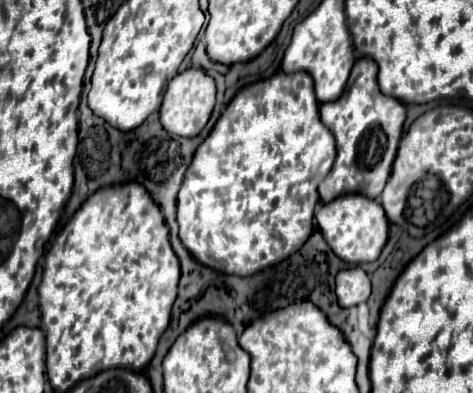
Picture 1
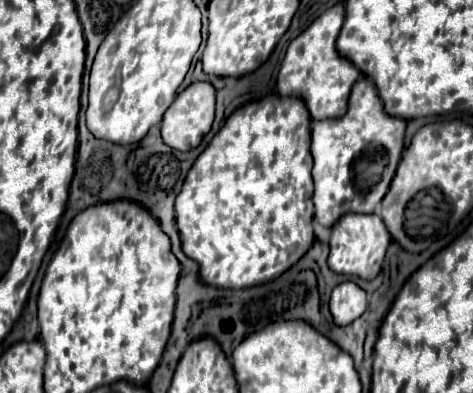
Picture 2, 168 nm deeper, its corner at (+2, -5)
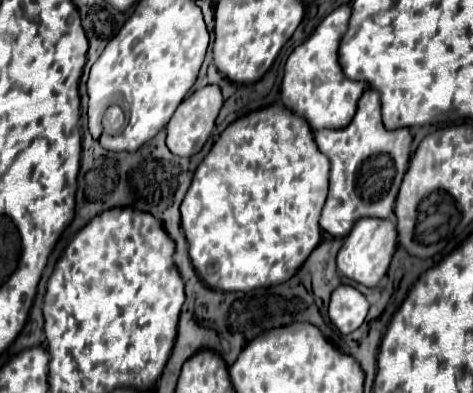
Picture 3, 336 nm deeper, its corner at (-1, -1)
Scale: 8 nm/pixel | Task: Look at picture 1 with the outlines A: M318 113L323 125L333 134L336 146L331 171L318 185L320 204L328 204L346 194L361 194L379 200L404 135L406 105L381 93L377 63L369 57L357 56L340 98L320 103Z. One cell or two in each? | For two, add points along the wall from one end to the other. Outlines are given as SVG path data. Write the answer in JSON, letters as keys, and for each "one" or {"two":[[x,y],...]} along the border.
{"A":"one"}

